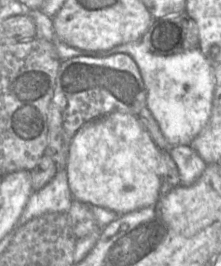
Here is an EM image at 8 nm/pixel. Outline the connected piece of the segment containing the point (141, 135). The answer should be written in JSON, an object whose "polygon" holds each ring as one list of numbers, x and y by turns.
{"polygon":[[113,112,84,124,73,137,66,164,74,199,124,215,154,205,163,179,162,150,137,116]]}

